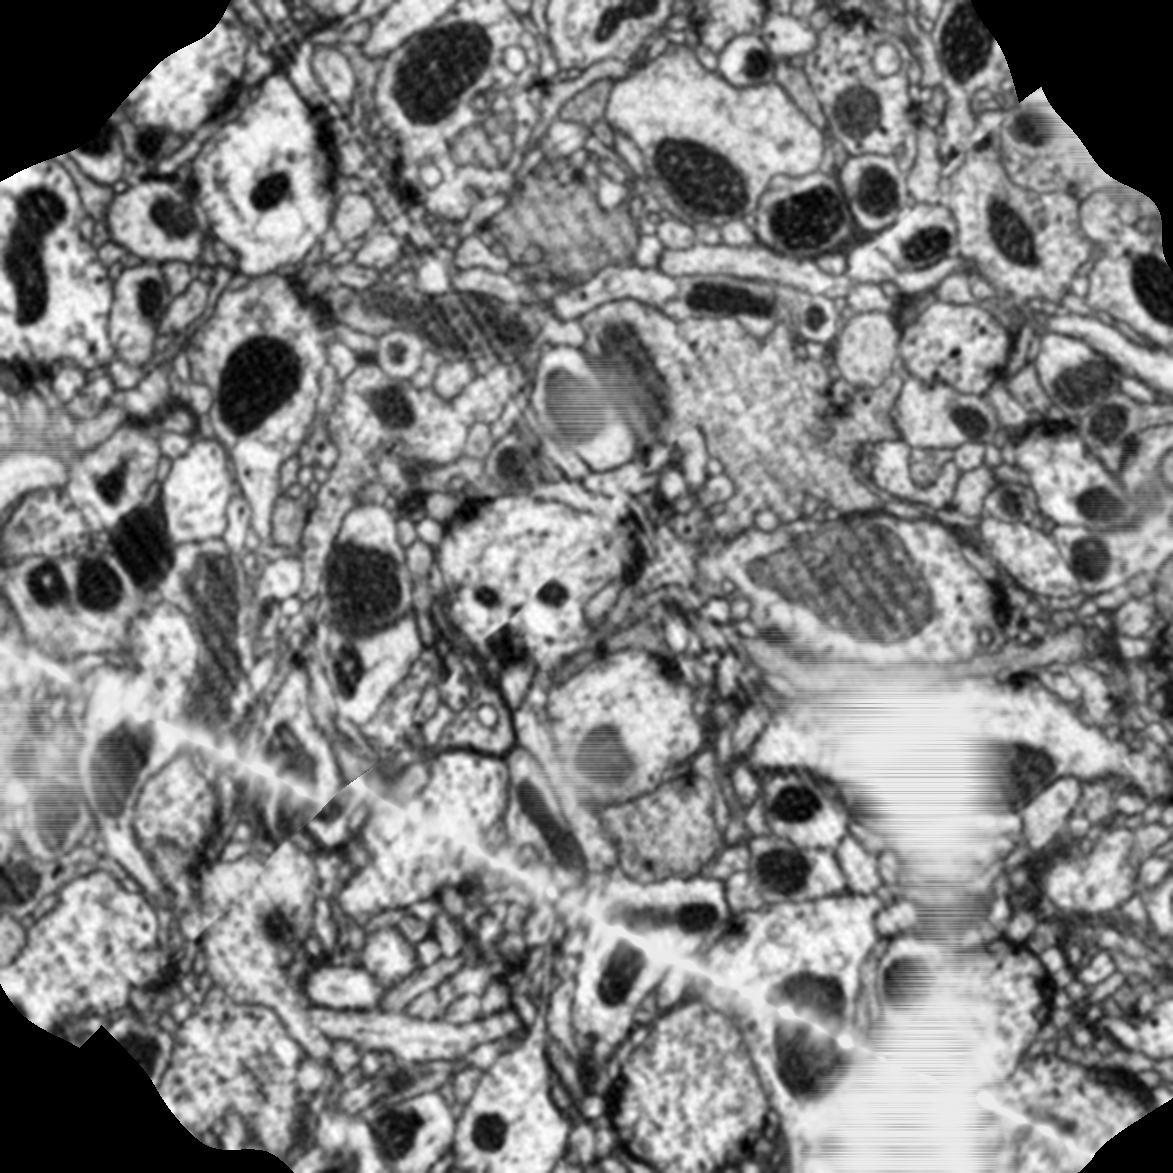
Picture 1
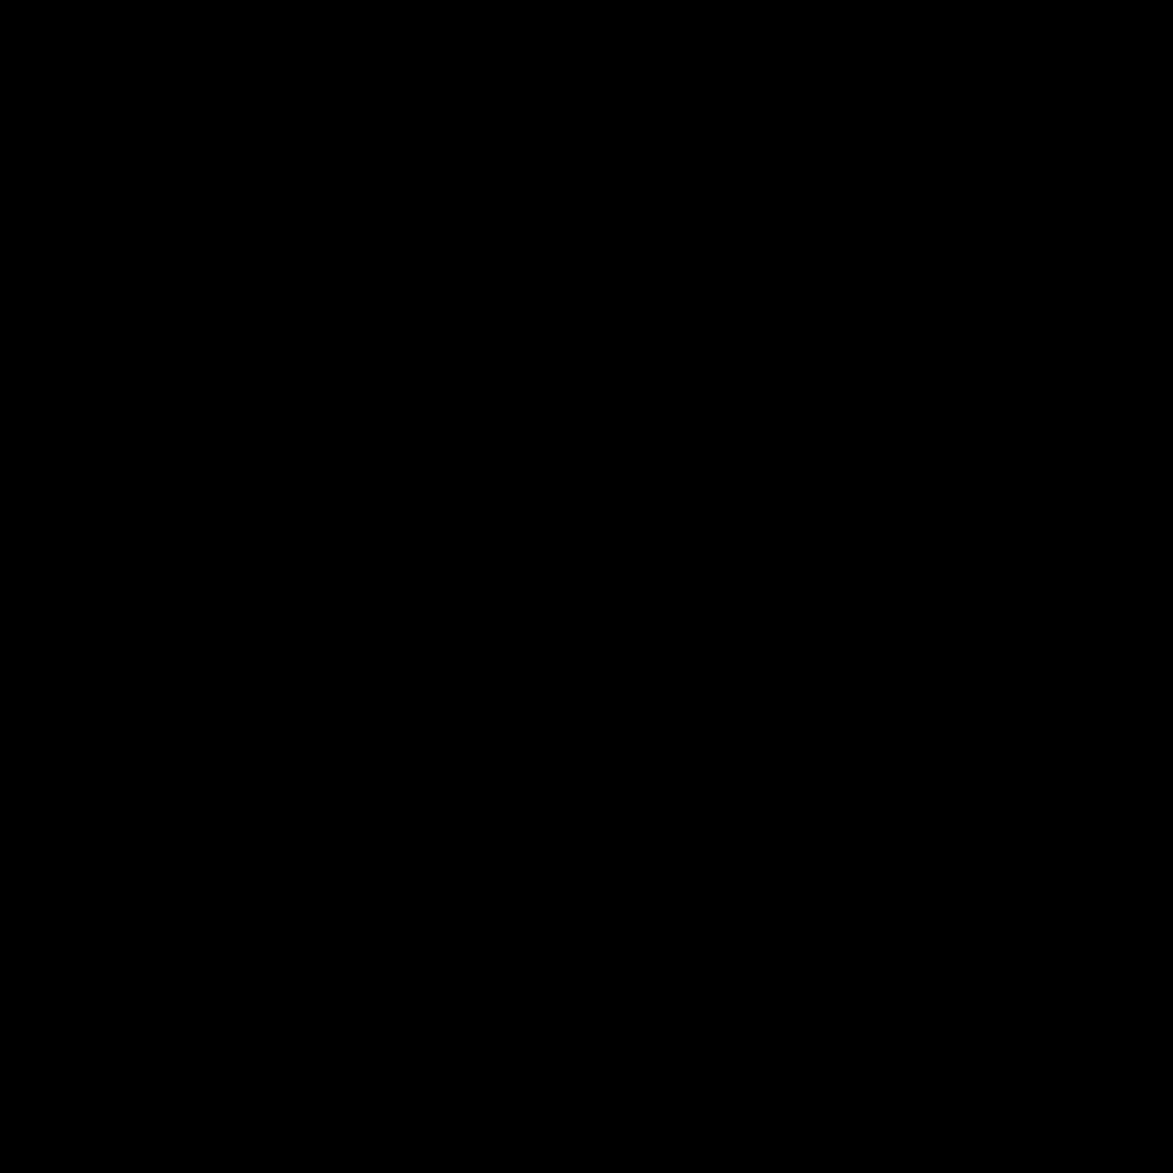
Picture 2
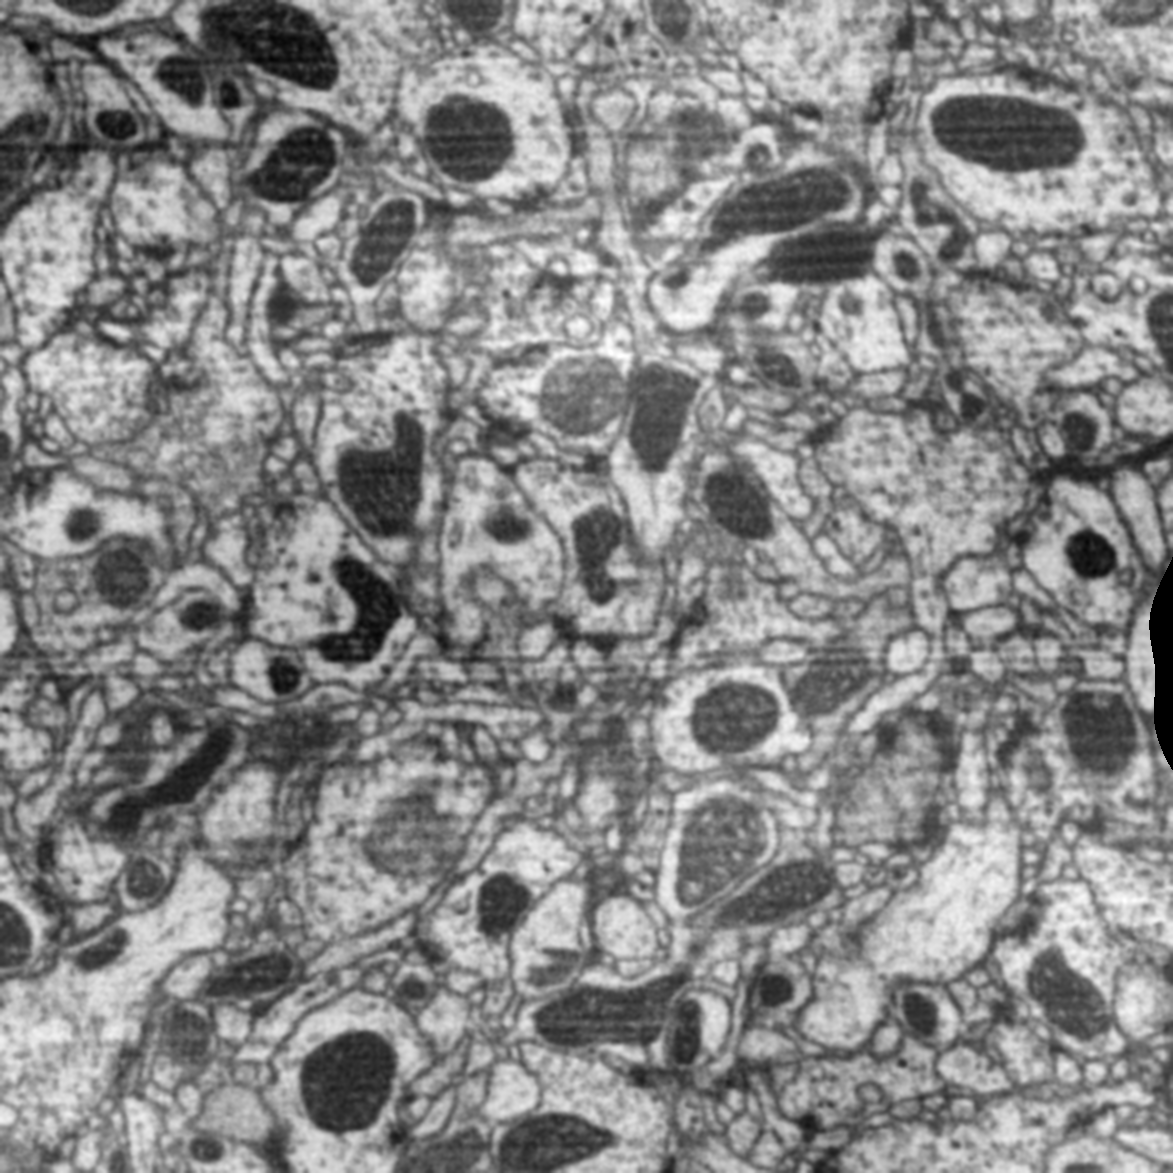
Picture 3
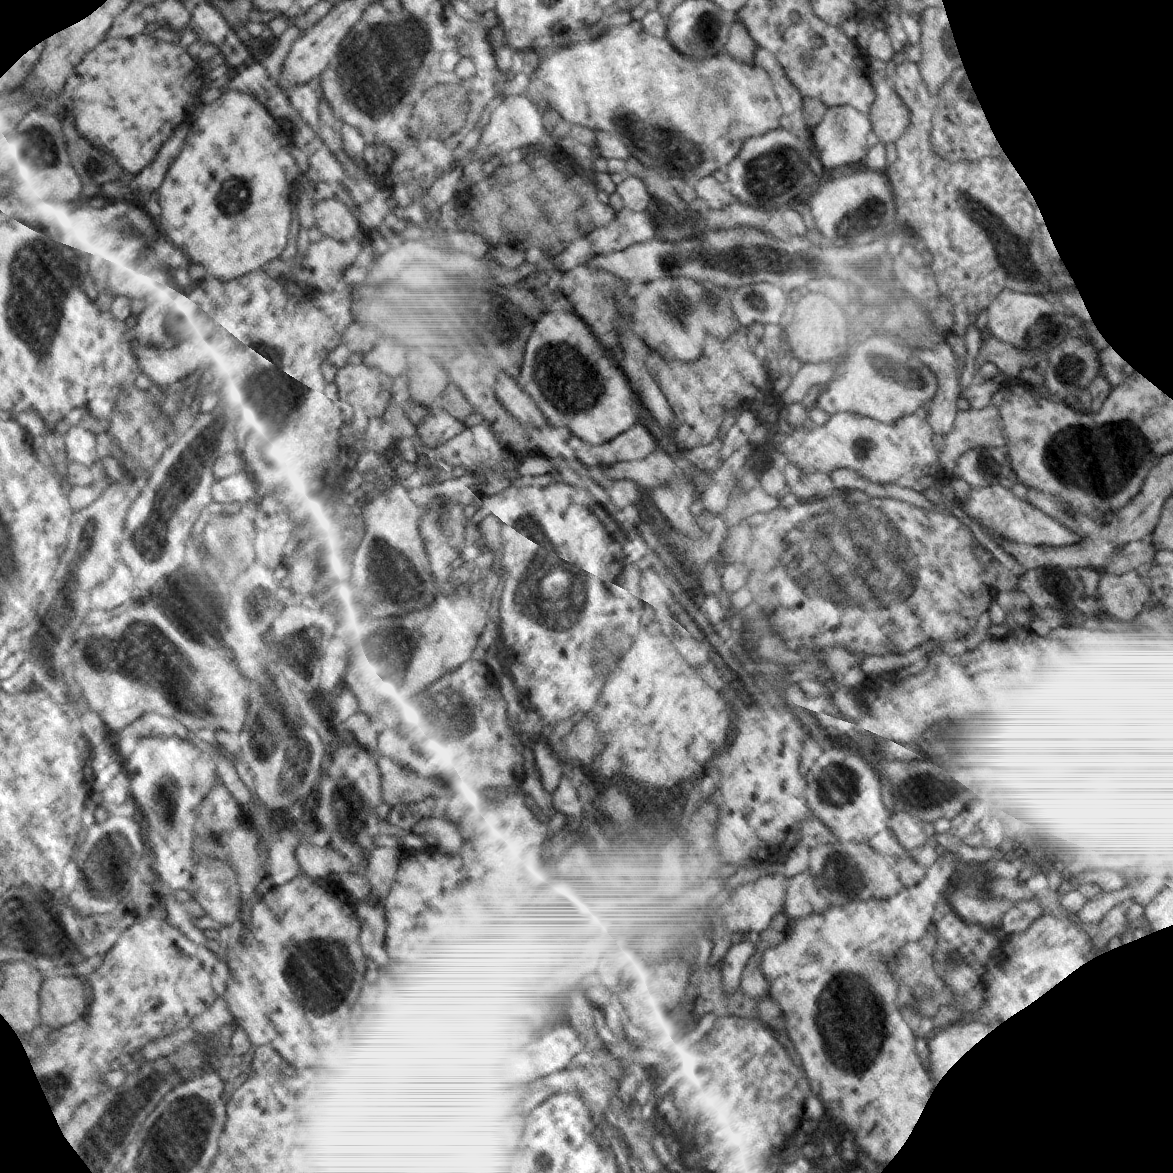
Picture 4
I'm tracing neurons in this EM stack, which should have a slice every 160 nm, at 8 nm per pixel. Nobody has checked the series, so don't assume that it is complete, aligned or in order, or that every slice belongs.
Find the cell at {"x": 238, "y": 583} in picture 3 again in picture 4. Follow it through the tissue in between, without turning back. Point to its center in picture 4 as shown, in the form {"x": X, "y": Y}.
{"x": 752, "y": 905}

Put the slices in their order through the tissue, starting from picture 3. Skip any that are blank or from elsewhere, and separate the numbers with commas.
3, 4, 1

